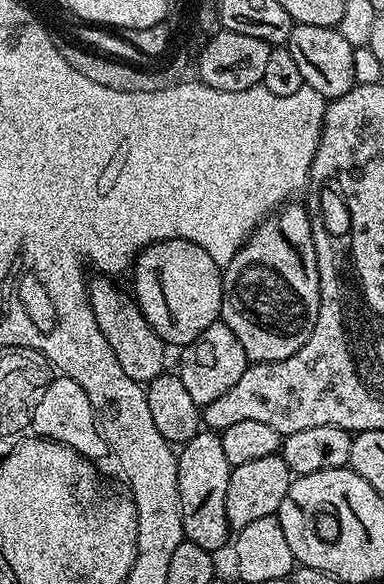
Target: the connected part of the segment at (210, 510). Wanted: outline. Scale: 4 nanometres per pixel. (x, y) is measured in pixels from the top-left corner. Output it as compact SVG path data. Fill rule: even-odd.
M204 428L183 443L178 450L176 467L184 537L198 544L198 548L217 552L230 542L230 527L226 520L226 484L230 484L233 468L226 460L219 433Z

